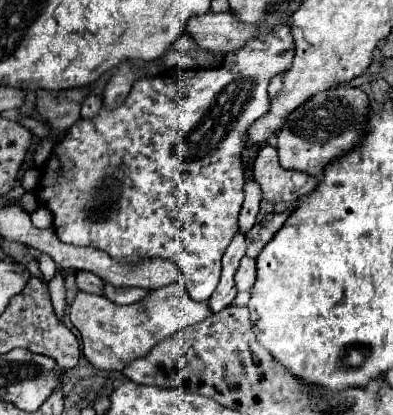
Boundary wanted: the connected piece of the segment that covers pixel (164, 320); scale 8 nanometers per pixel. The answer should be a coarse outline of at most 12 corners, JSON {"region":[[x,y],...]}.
{"region":[[182,284],[132,306],[78,292],[70,320],[106,372],[212,316]]}

